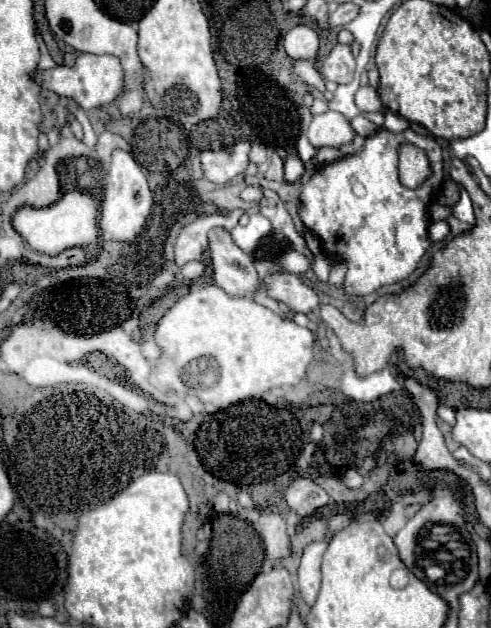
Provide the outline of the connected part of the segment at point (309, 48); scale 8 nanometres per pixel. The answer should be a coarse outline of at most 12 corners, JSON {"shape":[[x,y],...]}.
{"shape":[[296,26],[284,36],[294,60],[318,58],[318,34]]}

